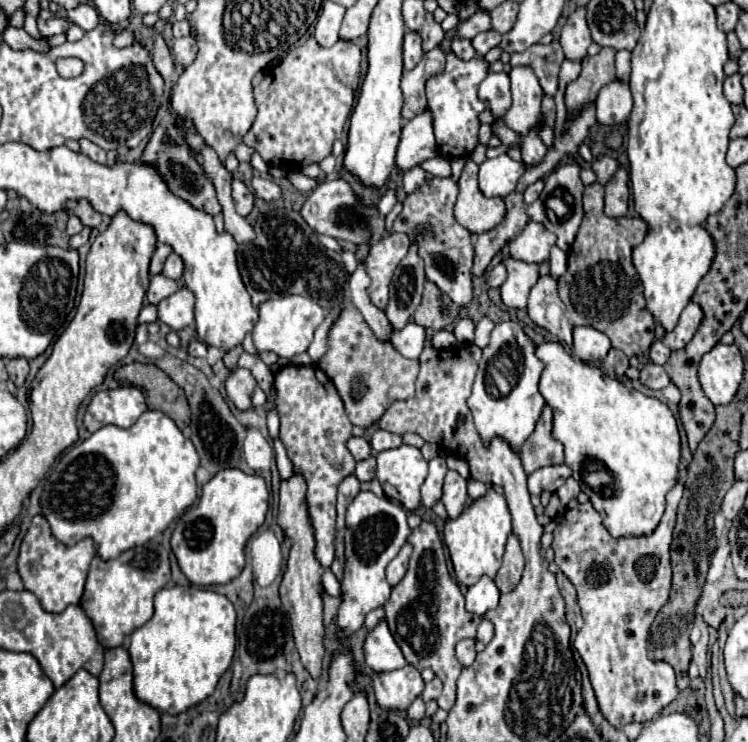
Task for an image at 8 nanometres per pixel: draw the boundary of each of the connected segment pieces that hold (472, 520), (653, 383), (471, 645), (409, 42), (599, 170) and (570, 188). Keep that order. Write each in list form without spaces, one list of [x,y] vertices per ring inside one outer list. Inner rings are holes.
[[[487,489],[483,497],[475,499],[469,507],[465,507],[465,511],[457,519],[447,519],[443,537],[453,561],[457,581],[471,587],[479,581],[481,575],[495,577],[501,565],[501,557],[509,533],[511,533],[511,515],[507,509],[507,501],[501,493],[493,489]]]
[[[647,363],[641,369],[641,383],[649,389],[665,389],[671,383],[671,379],[669,379],[669,375],[665,373],[665,369],[661,365]]]
[[[461,639],[457,643],[457,659],[463,667],[469,667],[475,661],[475,639]]]
[[[407,31],[405,33],[405,41],[403,41],[403,67],[405,69],[413,69],[419,59],[423,57],[421,51],[421,37],[415,31]]]
[[[603,156],[599,158],[599,161],[593,163],[593,171],[595,171],[595,175],[599,177],[599,183],[602,185],[605,185],[609,179],[611,179],[618,167],[618,162],[609,156]],[[609,163],[611,163],[611,165],[609,165]]]
[[[559,165],[551,175],[545,177],[545,189],[541,191],[539,199],[527,205],[527,215],[529,219],[543,223],[551,233],[557,235],[557,247],[567,251],[579,231],[581,217],[583,217],[583,205],[581,205],[581,195],[583,195],[583,183],[579,179],[579,165]]]

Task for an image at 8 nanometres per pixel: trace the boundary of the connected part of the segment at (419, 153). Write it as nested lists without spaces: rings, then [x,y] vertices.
[[[425,109],[417,117],[403,123],[395,163],[401,171],[409,171],[411,167],[421,165],[425,159],[431,159],[435,155],[437,147],[433,135],[433,115],[429,109]]]

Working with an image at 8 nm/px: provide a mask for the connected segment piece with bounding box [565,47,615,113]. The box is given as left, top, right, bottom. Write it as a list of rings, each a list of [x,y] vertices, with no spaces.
[[[603,47],[595,57],[583,59],[581,75],[573,83],[569,83],[565,91],[567,111],[577,113],[583,103],[597,99],[599,89],[615,77],[613,57],[615,57],[615,51],[611,47]]]

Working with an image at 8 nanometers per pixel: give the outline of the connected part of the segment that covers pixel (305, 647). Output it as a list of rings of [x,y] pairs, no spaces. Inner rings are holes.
[[[293,473],[289,479],[281,481],[281,501],[279,501],[279,515],[277,523],[283,527],[285,535],[293,539],[293,547],[289,551],[289,561],[287,561],[287,571],[281,581],[281,603],[285,609],[289,609],[291,617],[291,627],[293,627],[293,637],[297,651],[301,655],[303,667],[311,673],[313,679],[319,679],[321,675],[321,663],[325,655],[323,647],[323,637],[325,637],[325,627],[323,627],[323,567],[315,557],[315,531],[311,525],[309,517],[309,507],[307,507],[307,483],[301,473]]]

